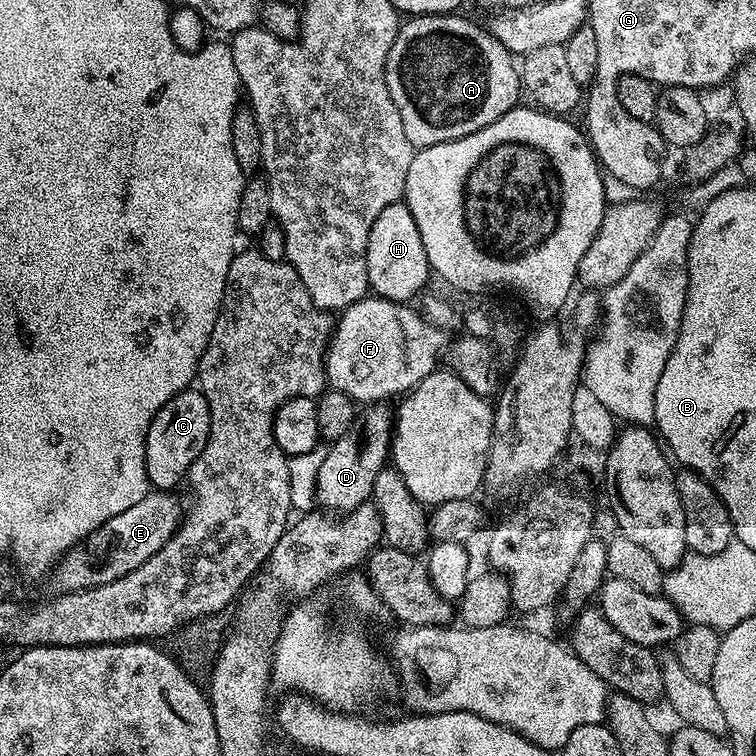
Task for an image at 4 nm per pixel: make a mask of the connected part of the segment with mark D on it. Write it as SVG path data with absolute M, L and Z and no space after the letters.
M376 402L363 409L364 436L347 434L327 445L326 458L318 472L316 486L315 503L321 509L343 514L365 503L372 496L374 482L390 460L394 412L388 406L387 403Z

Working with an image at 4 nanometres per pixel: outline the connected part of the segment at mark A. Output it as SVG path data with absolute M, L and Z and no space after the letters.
M460 15L413 16L405 19L400 25L400 33L394 38L394 46L390 46L390 54L386 58L386 86L390 86L390 98L394 102L394 106L398 106L398 114L402 114L402 130L406 130L406 138L410 138L413 149L419 150L442 142L460 140L466 134L474 134L478 130L482 130L482 126L490 126L490 122L502 118L502 114L506 114L521 103L520 70L513 53L508 52L506 46L502 46L502 42L494 39L487 27L479 28L474 21L467 20L466 17Z

